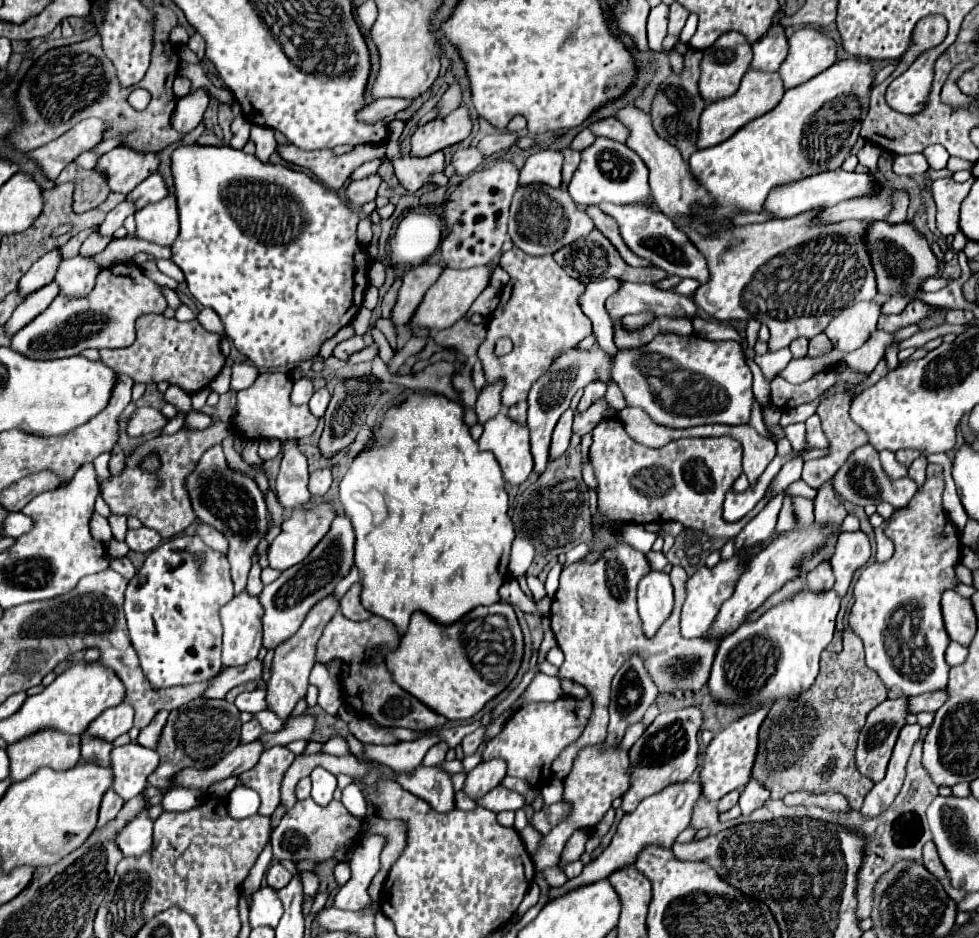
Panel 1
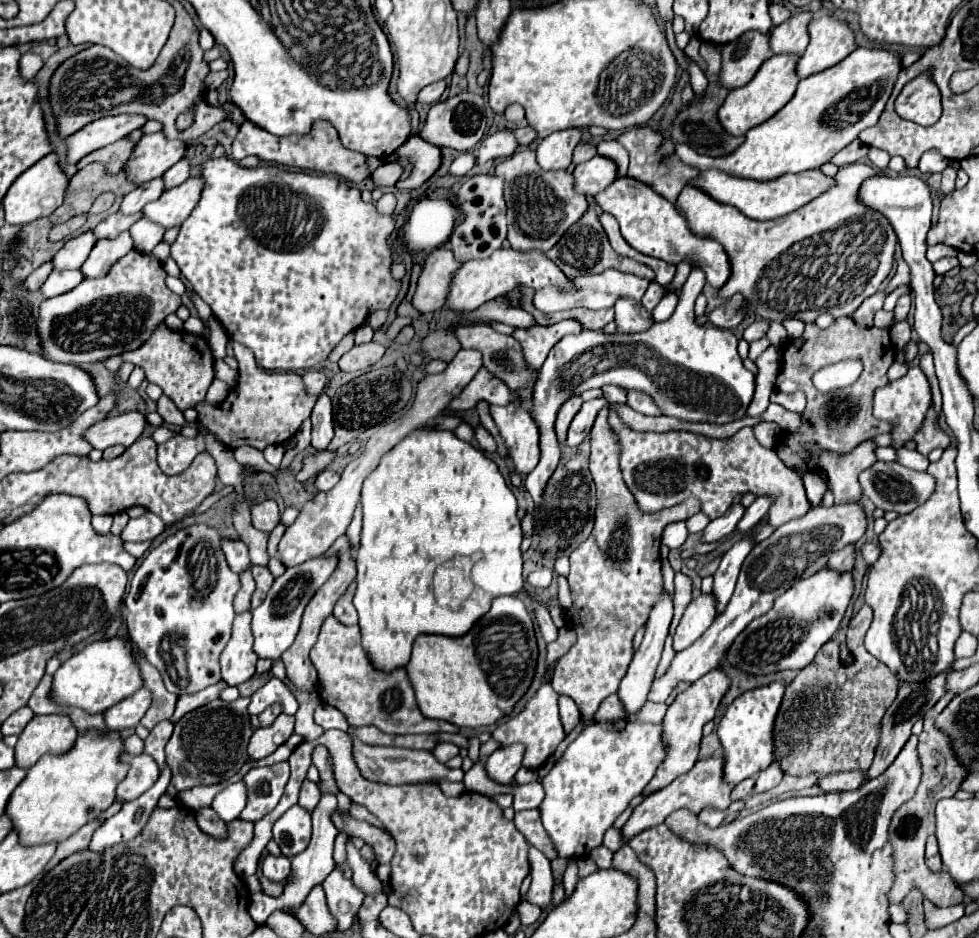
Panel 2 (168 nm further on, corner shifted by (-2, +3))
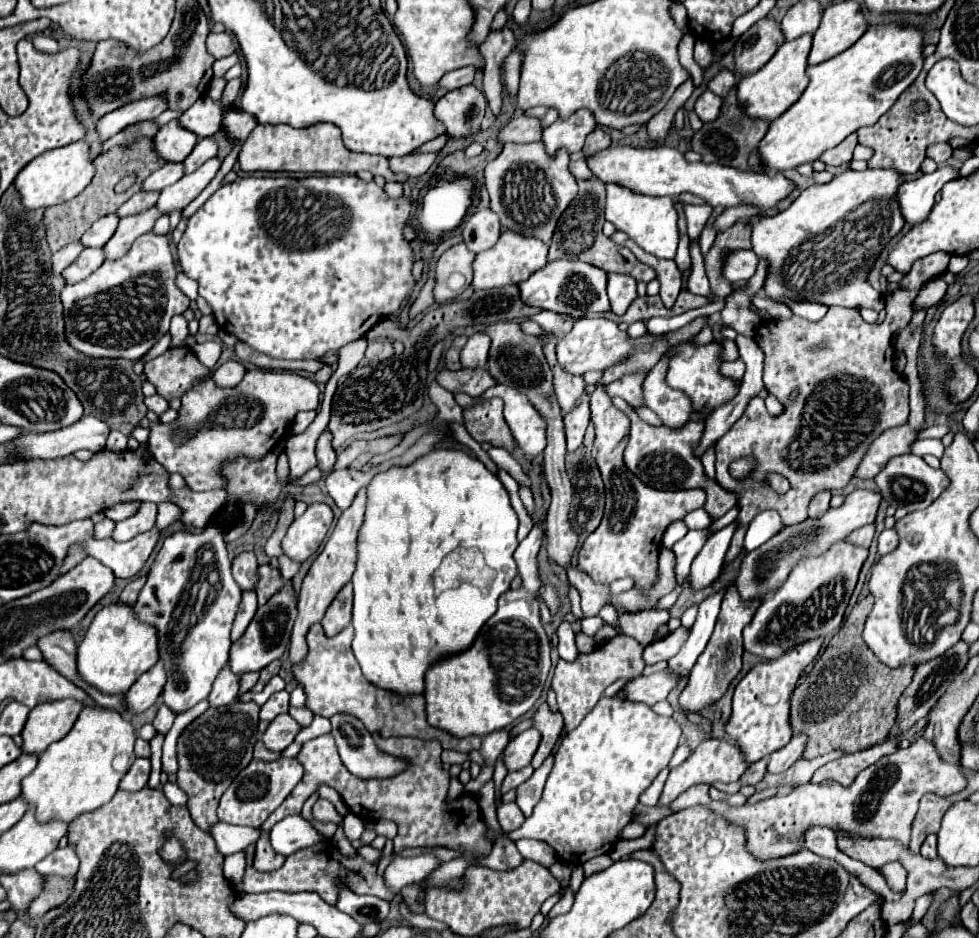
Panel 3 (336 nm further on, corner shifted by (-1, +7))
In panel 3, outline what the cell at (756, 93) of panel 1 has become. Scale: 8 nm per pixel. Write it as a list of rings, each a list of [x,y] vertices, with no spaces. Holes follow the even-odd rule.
[[[803,34],[797,40],[785,42],[761,70],[749,74],[747,78],[741,78],[737,86],[737,98],[743,110],[747,110],[747,114],[753,114],[755,118],[765,118],[765,120],[775,120],[783,112],[787,112],[789,106],[793,106],[795,100],[801,98],[803,90],[809,84],[809,78],[805,74],[809,50],[811,50],[811,34]]]

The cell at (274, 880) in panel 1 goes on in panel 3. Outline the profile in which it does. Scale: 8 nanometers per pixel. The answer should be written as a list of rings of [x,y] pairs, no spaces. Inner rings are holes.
[[[261,832],[261,838],[257,840],[255,846],[255,860],[253,866],[261,872],[271,872],[271,870],[279,870],[285,862],[285,856],[277,854],[269,842],[269,832]]]

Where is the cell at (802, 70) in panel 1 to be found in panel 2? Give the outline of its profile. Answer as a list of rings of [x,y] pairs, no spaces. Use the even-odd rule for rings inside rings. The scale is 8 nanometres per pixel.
[[[822,16],[808,24],[808,48],[796,64],[798,78],[808,78],[818,74],[854,52],[854,32],[840,20],[832,16]]]

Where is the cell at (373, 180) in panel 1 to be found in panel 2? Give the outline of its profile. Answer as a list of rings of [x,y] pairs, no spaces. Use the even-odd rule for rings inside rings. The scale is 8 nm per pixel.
[[[386,162],[382,166],[378,166],[372,174],[370,174],[370,180],[374,186],[394,186],[398,182],[402,174],[402,166],[396,164],[396,162]]]

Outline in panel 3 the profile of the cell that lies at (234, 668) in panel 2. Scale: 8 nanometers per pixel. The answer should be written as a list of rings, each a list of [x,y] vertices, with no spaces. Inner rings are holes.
[[[225,666],[219,672],[217,680],[213,682],[211,694],[207,696],[209,708],[221,708],[221,706],[231,704],[233,698],[237,696],[237,690],[239,690],[239,676],[237,674],[231,674],[229,666]]]

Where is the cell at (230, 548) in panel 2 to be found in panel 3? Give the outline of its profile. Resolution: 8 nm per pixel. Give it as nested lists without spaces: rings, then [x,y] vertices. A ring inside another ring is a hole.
[[[241,552],[233,560],[233,578],[243,592],[257,588],[257,560],[253,552]]]

